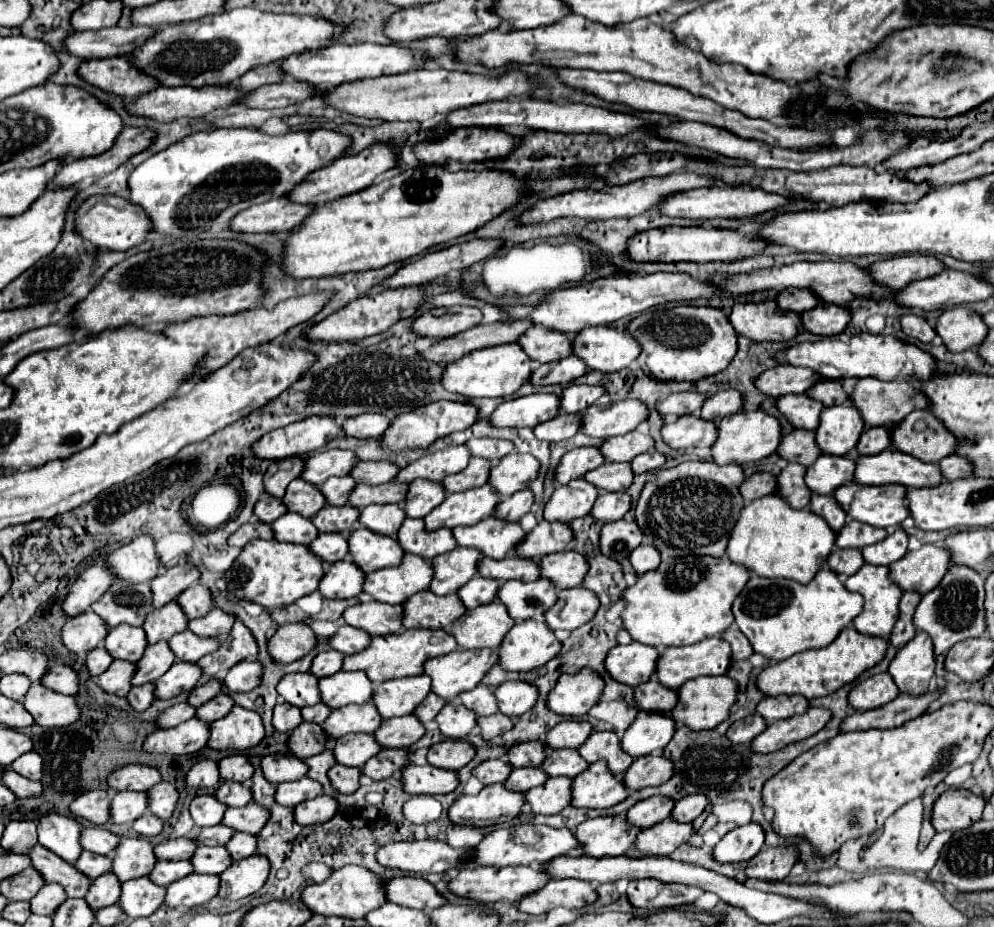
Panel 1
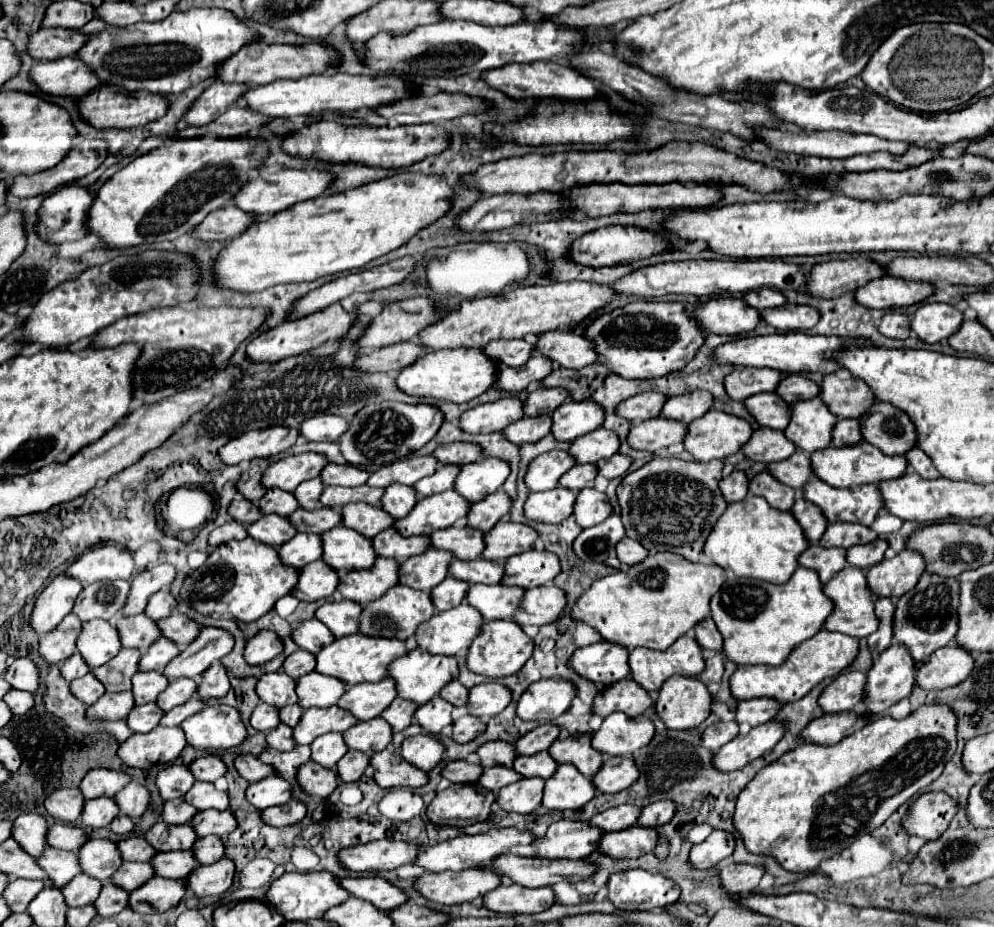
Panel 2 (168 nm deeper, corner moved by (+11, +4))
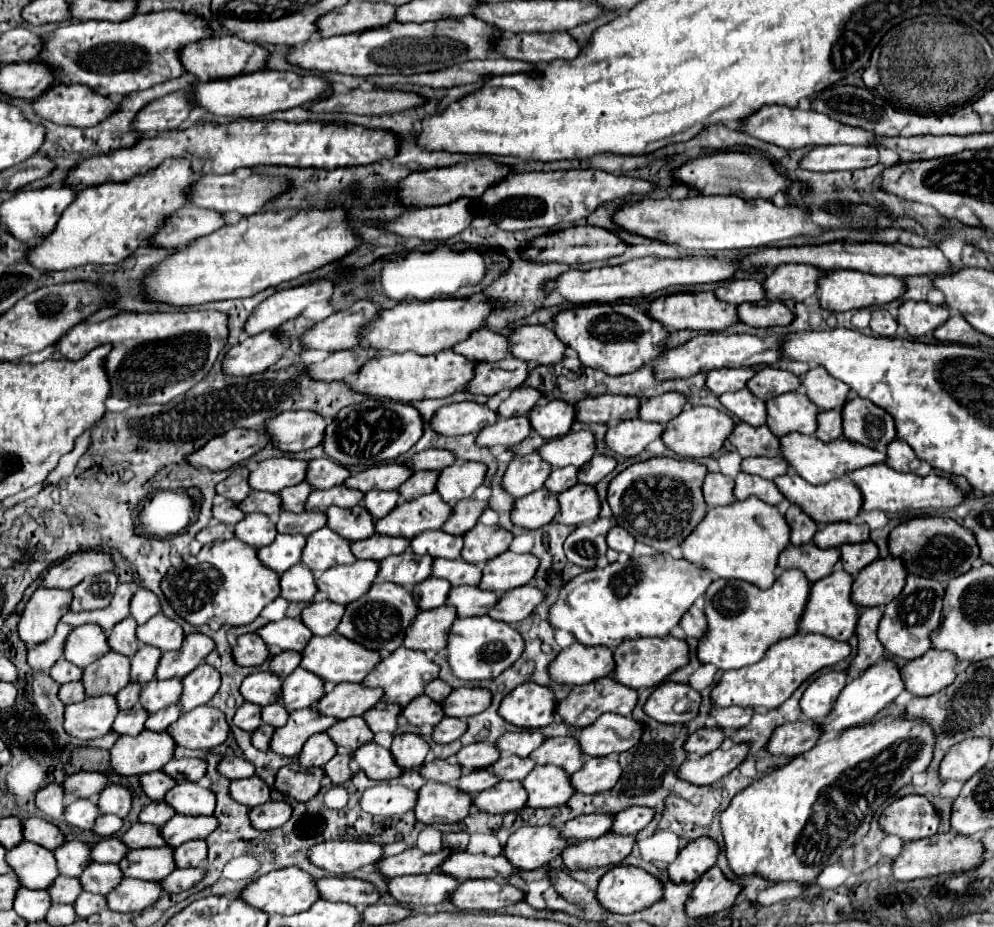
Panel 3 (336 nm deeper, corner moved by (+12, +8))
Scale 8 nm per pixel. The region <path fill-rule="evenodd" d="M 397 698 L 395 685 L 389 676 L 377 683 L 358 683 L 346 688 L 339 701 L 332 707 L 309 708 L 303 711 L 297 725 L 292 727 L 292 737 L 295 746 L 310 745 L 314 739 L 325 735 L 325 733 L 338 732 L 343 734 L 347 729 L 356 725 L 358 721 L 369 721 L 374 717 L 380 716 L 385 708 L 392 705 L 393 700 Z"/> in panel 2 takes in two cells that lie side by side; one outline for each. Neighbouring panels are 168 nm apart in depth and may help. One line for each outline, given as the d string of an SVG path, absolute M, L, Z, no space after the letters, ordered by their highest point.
M389 676L377 683L358 683L346 688L336 705L358 721L369 721L380 716L397 698L395 685Z
M338 705L324 708L309 708L303 711L297 725L292 727L295 746L310 745L314 739L325 733L343 734L358 723L358 719L349 712L338 708Z

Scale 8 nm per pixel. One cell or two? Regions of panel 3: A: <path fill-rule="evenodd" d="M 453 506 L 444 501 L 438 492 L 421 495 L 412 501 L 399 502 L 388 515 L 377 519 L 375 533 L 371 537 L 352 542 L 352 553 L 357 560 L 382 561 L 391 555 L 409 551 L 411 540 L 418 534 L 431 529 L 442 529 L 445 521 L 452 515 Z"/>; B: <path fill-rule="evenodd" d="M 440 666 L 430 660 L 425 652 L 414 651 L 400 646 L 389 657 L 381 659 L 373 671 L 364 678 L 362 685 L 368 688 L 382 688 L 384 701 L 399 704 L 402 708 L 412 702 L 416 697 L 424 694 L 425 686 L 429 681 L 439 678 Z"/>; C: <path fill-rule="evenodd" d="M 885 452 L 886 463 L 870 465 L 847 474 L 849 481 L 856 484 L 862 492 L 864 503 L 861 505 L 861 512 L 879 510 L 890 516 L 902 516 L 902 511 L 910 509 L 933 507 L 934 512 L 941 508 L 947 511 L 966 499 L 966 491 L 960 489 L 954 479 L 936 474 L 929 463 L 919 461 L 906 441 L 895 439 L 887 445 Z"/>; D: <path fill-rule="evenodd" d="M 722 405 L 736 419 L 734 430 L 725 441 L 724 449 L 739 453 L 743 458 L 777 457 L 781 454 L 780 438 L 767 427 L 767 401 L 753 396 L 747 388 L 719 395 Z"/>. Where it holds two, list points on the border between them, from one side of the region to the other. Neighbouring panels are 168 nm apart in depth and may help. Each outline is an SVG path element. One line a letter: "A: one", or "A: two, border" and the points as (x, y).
A: two, border (375, 533), (404, 536), (410, 540)
B: one
C: two, border (885, 464), (900, 471), (910, 471), (921, 475), (932, 472)
D: two, border (736, 420), (739, 419), (747, 424), (765, 425)

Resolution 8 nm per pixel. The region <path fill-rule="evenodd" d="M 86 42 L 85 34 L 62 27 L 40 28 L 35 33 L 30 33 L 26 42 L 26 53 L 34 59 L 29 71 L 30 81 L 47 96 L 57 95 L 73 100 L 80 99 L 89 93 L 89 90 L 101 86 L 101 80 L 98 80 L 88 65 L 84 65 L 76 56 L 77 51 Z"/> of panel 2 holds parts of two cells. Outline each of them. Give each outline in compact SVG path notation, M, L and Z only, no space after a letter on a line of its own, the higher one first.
M40 28L30 33L26 42L26 53L34 62L45 62L76 56L87 36L72 29Z
M77 56L45 62L34 62L29 71L30 81L47 96L80 99L89 90L101 86L101 80Z

